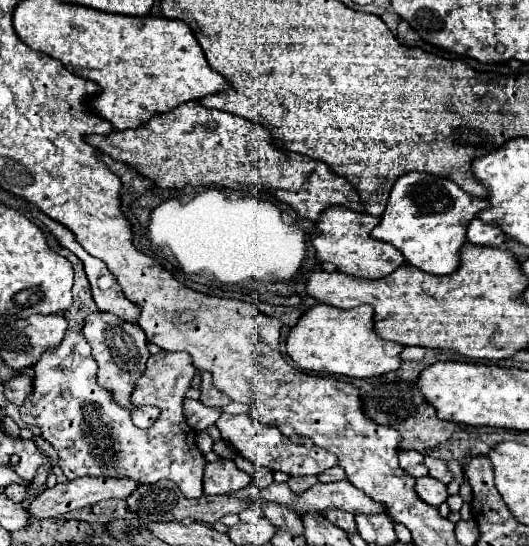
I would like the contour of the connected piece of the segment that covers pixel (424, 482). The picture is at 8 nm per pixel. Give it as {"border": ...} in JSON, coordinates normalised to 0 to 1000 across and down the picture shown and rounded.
{"border":[[[798,872],[798,875],[786,875],[786,890],[783,890],[786,905],[813,927],[832,927],[843,912],[847,912],[847,901],[843,901],[843,890],[813,872]]]}

